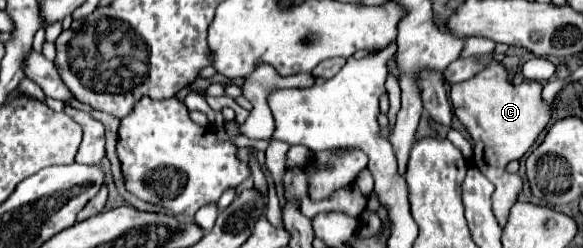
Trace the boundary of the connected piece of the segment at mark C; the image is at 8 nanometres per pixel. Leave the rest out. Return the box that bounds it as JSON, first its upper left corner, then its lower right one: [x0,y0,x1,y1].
[451,63,553,227]

